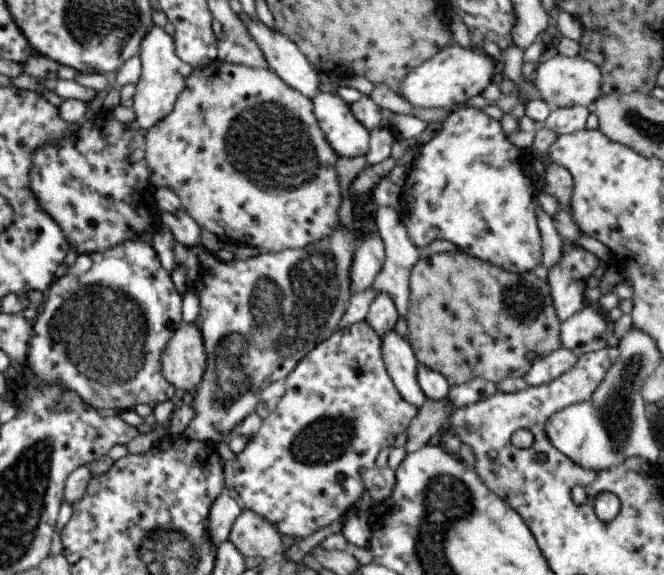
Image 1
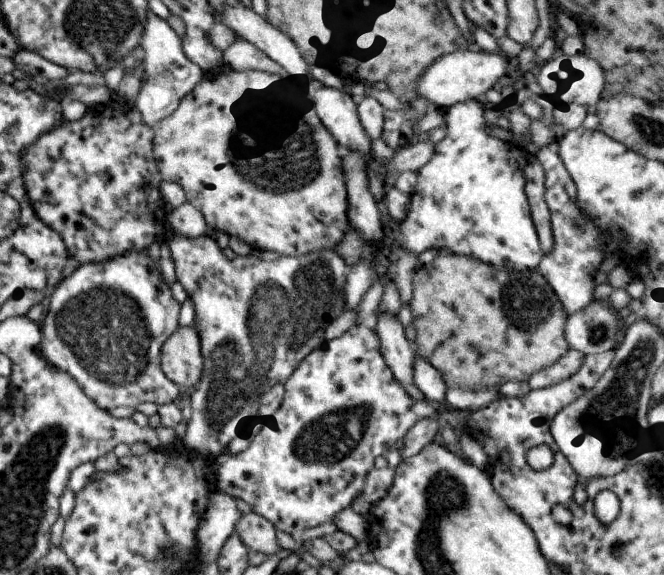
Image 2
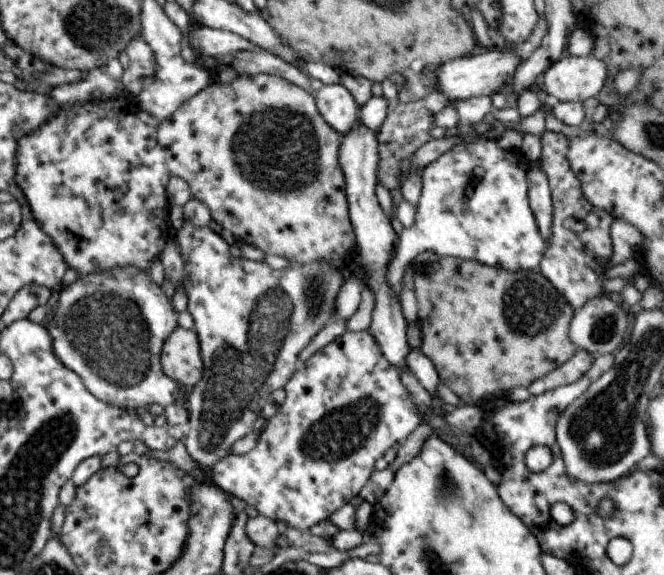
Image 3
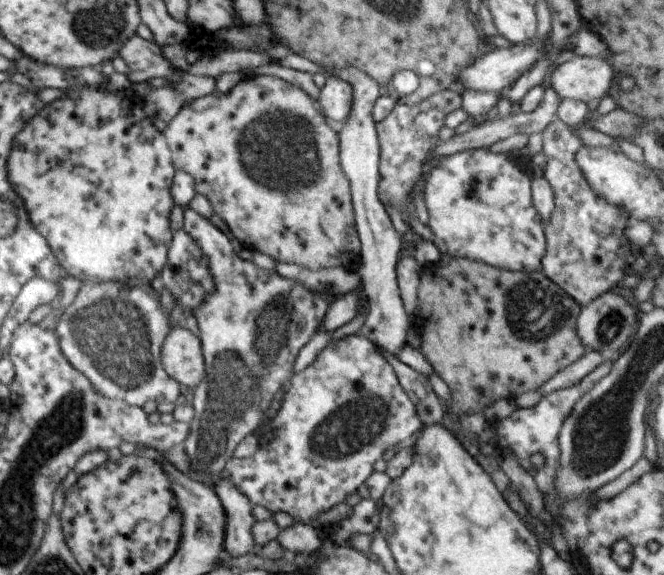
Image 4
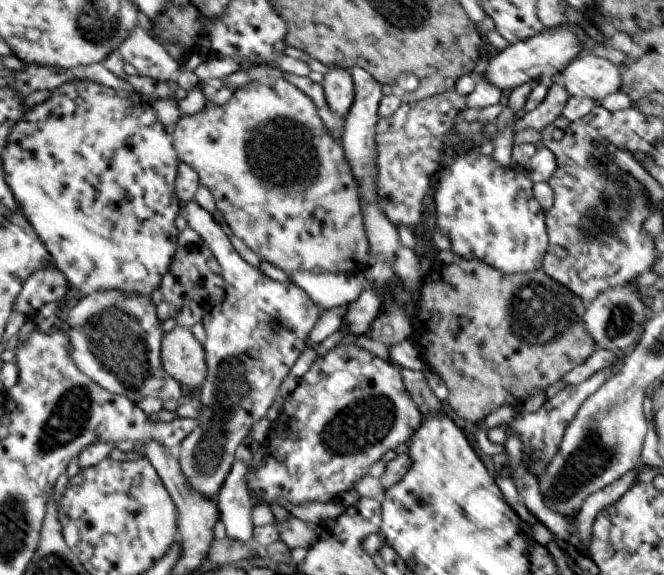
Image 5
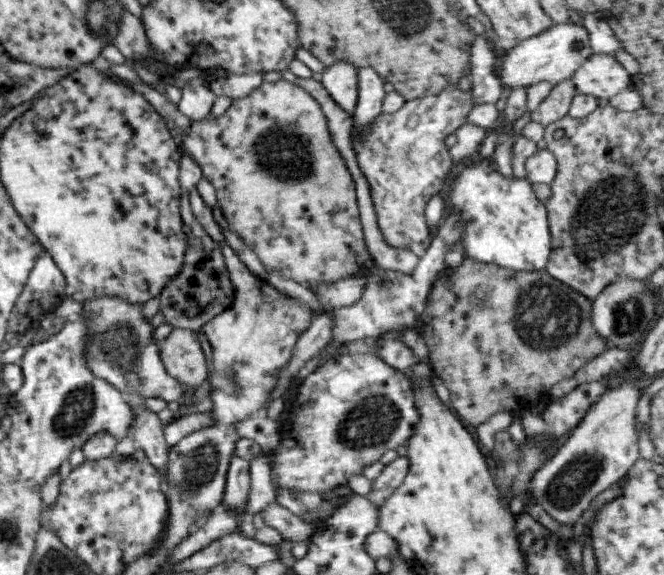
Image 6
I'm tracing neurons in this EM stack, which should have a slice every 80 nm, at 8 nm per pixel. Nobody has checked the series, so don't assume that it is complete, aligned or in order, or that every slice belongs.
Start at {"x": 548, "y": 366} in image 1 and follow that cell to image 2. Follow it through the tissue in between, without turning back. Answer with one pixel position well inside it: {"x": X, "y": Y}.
{"x": 571, "y": 361}

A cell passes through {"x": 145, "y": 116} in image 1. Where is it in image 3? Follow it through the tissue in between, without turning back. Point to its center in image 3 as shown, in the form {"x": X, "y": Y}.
{"x": 177, "y": 81}

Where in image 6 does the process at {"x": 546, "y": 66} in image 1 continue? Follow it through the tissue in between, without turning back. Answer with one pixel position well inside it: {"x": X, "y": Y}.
{"x": 602, "y": 76}

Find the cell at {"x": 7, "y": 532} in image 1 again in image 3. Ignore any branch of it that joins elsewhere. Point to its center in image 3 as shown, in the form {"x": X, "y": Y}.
{"x": 55, "y": 423}

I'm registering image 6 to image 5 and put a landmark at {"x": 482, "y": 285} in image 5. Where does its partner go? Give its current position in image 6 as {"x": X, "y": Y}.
{"x": 482, "y": 285}

